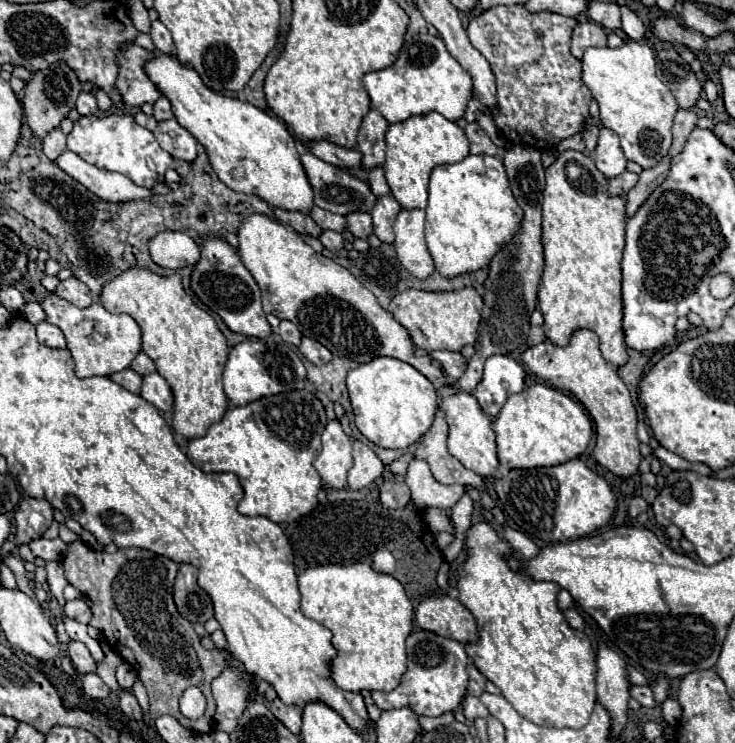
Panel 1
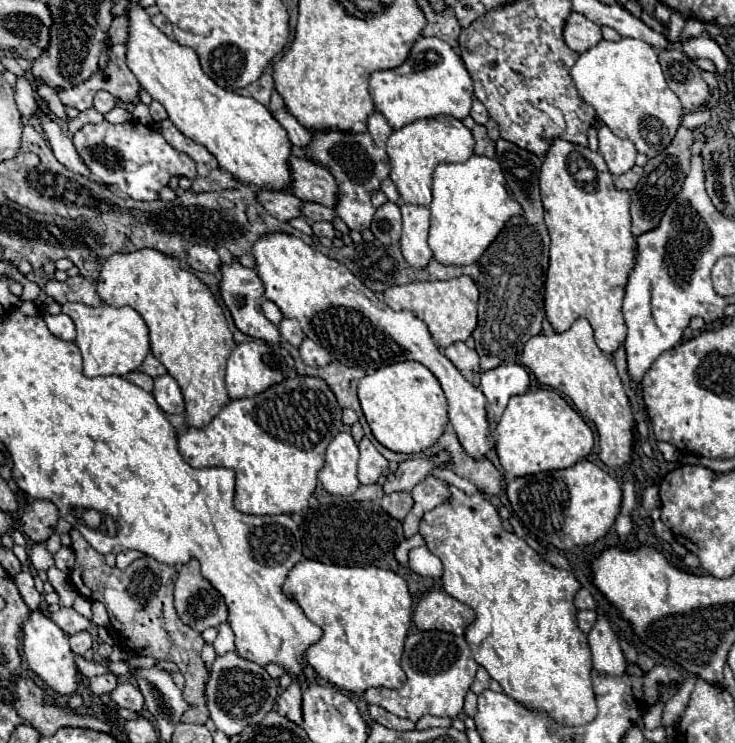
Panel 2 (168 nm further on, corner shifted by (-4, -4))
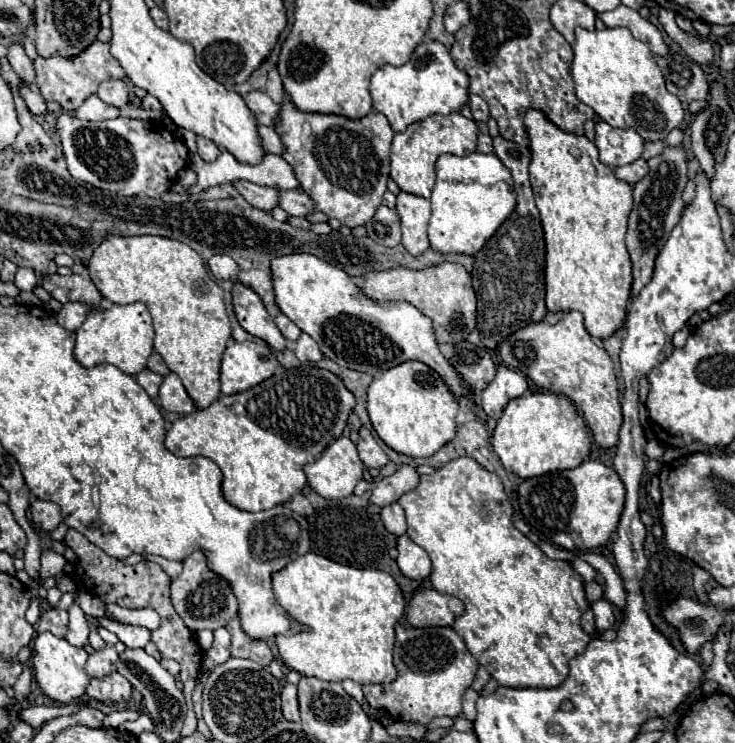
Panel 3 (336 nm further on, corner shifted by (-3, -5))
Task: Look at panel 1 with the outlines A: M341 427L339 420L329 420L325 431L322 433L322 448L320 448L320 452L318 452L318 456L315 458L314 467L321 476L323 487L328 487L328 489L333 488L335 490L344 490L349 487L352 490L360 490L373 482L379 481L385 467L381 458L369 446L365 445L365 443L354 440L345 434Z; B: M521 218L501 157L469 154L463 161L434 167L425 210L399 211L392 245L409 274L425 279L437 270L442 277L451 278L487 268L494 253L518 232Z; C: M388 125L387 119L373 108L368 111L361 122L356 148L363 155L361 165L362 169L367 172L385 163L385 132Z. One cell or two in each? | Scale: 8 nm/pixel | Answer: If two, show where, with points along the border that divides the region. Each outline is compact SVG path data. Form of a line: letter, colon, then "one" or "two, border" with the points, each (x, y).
A: two, border (353, 439), (351, 441), (353, 462), (347, 472), (348, 486)
B: two, border (425, 210), (423, 221), (424, 239), (435, 269)
C: one

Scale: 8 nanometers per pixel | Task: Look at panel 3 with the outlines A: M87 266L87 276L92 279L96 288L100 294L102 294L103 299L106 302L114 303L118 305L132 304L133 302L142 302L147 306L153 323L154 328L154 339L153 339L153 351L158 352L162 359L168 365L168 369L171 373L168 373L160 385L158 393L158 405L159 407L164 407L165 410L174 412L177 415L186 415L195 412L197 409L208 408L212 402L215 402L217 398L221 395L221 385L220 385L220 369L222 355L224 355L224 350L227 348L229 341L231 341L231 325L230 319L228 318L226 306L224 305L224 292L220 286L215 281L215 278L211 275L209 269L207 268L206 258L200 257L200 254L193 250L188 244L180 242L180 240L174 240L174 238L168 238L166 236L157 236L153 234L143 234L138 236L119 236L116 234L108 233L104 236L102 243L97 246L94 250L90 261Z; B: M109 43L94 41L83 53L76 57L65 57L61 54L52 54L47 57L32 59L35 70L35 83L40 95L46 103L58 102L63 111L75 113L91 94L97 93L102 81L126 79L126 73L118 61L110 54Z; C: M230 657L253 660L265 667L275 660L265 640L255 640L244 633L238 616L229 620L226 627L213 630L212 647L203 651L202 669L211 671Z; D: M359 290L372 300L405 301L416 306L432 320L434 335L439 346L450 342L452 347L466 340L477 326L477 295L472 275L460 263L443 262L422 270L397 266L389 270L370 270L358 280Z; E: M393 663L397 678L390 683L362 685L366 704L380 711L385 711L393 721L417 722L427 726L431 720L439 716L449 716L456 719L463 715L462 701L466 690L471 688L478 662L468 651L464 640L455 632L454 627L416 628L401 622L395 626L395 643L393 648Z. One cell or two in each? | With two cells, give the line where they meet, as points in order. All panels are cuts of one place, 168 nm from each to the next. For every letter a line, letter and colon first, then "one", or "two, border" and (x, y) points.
A: two, border (171, 373), (173, 372), (178, 376), (185, 391), (197, 408)
B: one
C: two, border (225, 627), (230, 636), (229, 650), (231, 656)
D: one
E: one

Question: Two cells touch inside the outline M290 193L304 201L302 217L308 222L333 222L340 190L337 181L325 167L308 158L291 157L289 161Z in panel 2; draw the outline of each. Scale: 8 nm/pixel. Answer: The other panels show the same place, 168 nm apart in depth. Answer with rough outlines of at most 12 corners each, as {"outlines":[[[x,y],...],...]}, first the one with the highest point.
{"outlines":[[[291,157],[290,193],[335,210],[337,181],[308,158]],[[303,202],[308,222],[333,222],[336,211],[319,203]]]}

